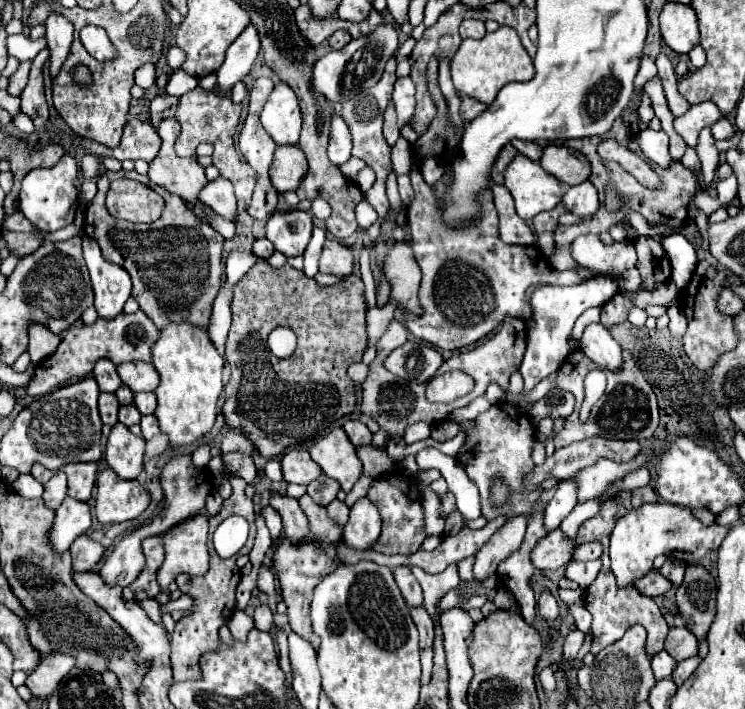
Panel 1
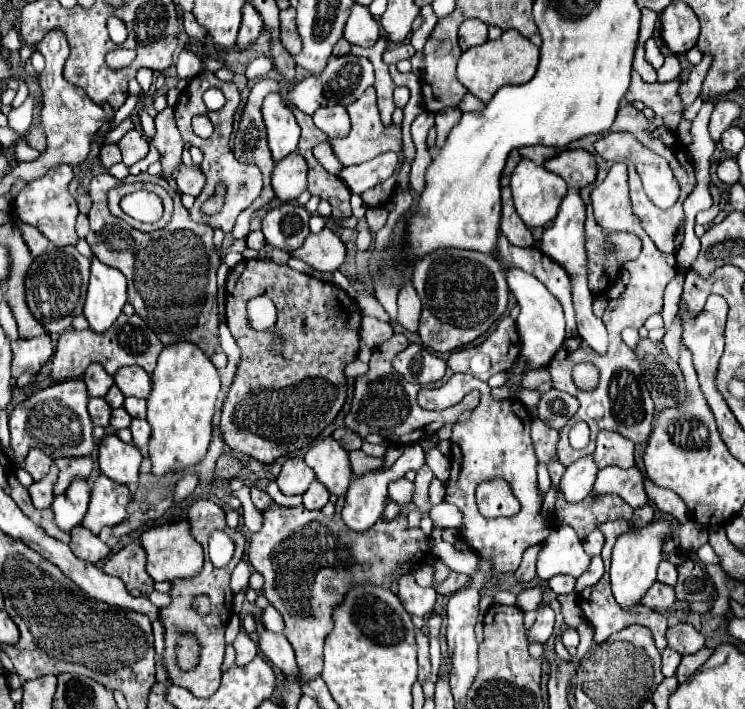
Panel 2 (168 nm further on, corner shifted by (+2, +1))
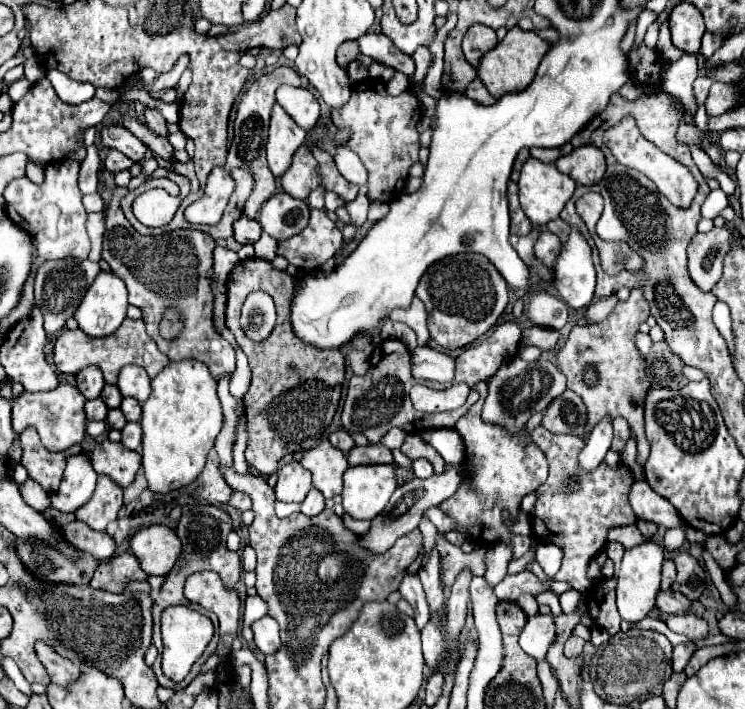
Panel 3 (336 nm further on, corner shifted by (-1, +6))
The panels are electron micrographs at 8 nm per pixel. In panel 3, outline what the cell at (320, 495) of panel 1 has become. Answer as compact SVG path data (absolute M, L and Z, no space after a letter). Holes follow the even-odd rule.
M313 488L313 490L307 494L307 498L303 500L301 512L303 512L305 516L317 516L317 514L321 514L323 508L325 508L325 498L323 498L323 494L319 494L319 490Z

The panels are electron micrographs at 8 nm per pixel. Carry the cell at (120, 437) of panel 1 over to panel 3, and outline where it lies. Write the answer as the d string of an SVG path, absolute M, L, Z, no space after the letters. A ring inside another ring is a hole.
M103 440L91 454L91 464L97 474L109 476L119 486L127 488L137 470L141 468L141 456L133 450L121 446L121 442Z

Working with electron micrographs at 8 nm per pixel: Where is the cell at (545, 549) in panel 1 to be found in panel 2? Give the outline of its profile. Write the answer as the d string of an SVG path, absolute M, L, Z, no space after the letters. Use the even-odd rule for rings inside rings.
M534 545L534 547L526 549L524 559L522 559L518 571L514 573L520 583L528 583L528 581L532 581L536 577L536 557L538 557L540 549L542 549L542 545Z

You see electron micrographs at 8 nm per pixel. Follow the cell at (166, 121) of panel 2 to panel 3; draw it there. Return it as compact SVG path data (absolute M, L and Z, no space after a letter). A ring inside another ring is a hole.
M145 108L145 122L147 122L147 126L155 132L155 134L159 134L159 136L167 136L167 122L165 122L165 118L161 116L161 112L159 110L155 110L155 108Z

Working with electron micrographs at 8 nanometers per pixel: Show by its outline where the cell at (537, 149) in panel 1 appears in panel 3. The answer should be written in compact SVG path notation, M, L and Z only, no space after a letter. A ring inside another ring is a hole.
M531 148L531 156L545 162L545 164L551 164L559 156L563 156L563 152L561 152L561 148Z

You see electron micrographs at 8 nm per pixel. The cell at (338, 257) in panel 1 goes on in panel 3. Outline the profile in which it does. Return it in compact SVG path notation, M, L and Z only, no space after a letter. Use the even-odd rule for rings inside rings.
M311 210L309 226L285 242L277 242L277 254L301 272L319 270L341 248L343 238L325 210Z

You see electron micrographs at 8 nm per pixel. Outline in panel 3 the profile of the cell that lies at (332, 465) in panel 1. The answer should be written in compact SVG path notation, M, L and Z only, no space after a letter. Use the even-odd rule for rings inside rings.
M327 440L303 454L301 466L313 474L313 488L325 498L333 498L343 490L343 474L349 468L347 456L333 448Z

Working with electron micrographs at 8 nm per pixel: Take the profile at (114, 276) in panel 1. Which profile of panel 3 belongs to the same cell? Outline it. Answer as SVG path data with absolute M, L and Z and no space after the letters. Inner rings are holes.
M101 272L75 310L75 320L87 336L105 338L121 326L127 306L125 282L113 272Z

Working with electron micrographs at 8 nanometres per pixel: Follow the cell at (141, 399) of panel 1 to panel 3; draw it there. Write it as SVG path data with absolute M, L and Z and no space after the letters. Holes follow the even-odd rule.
M125 398L121 402L121 412L127 422L139 422L141 420L141 404L135 398Z

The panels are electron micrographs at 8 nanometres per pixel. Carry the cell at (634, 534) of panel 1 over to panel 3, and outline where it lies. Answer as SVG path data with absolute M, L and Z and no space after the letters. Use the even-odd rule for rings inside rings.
M643 542L625 552L617 582L617 608L625 622L637 624L655 608L655 598L661 584L661 562L663 562L663 548L657 546L655 542Z

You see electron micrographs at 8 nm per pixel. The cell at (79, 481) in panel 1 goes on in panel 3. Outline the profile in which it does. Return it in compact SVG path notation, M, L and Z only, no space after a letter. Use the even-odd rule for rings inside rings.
M33 426L25 428L21 432L19 440L23 446L21 464L27 468L29 478L39 482L49 494L57 492L57 486L59 486L59 482L63 478L63 470L65 470L65 458L71 454L79 454L81 446L69 446L67 450L51 452L41 444L39 434L37 434L37 430L33 430Z

